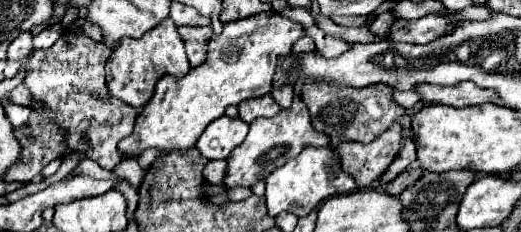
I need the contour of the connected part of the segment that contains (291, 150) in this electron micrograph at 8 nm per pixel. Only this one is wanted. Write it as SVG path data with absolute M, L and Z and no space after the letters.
M293 95L293 105L289 109L281 109L277 117L255 119L249 125L249 135L245 143L241 143L241 147L237 147L229 155L225 185L227 187L235 187L235 185L251 187L259 179L267 179L267 175L275 171L277 167L285 165L285 161L295 159L305 147L327 147L327 145L329 145L329 137L321 135L319 131L313 131L309 109L305 107L305 101L301 99L301 95Z

